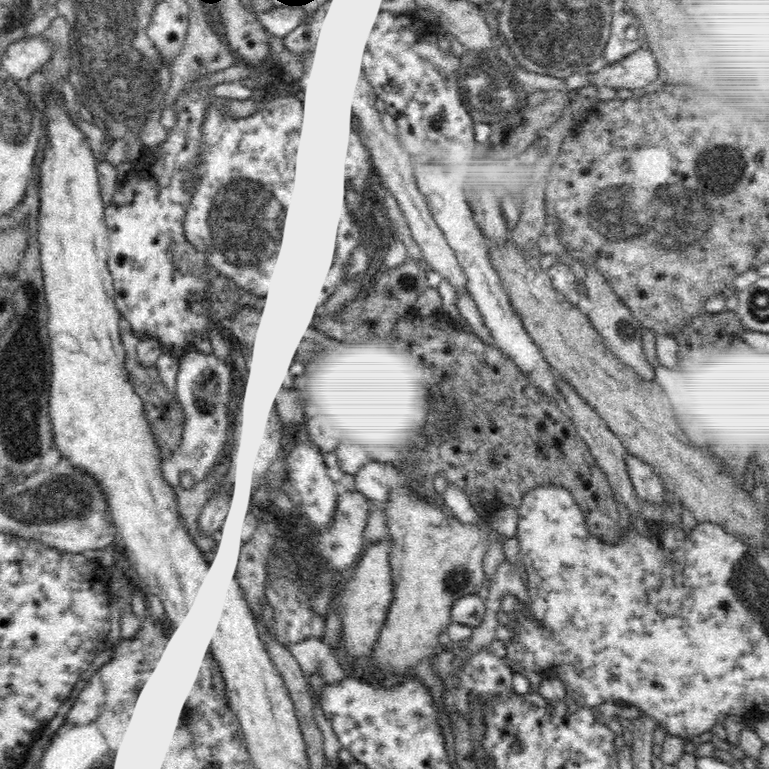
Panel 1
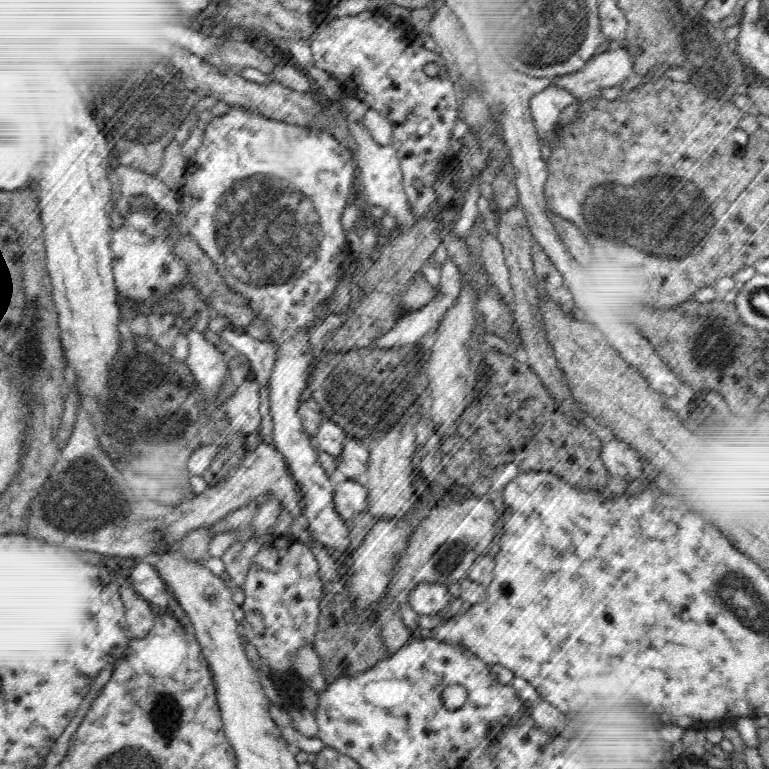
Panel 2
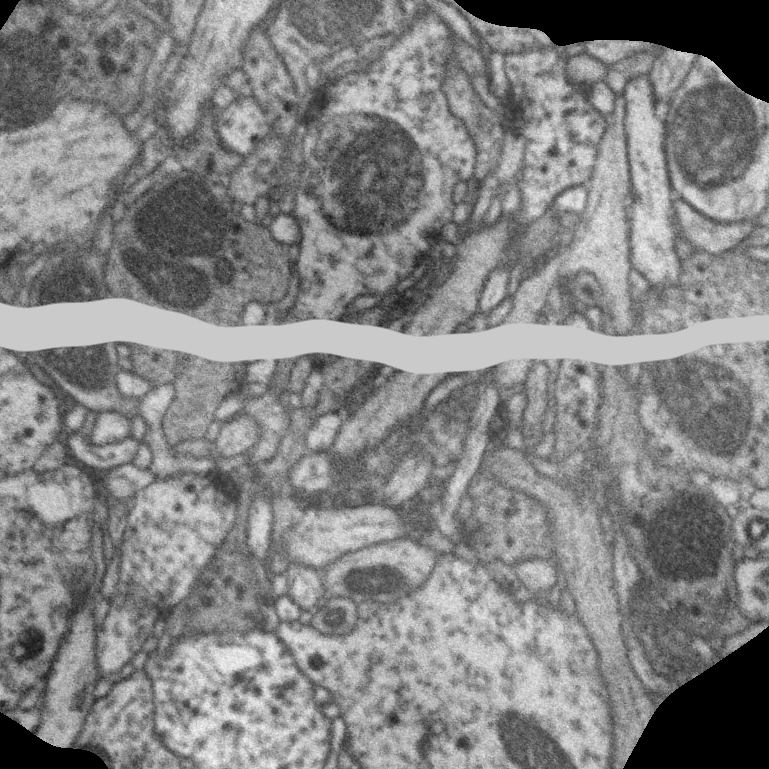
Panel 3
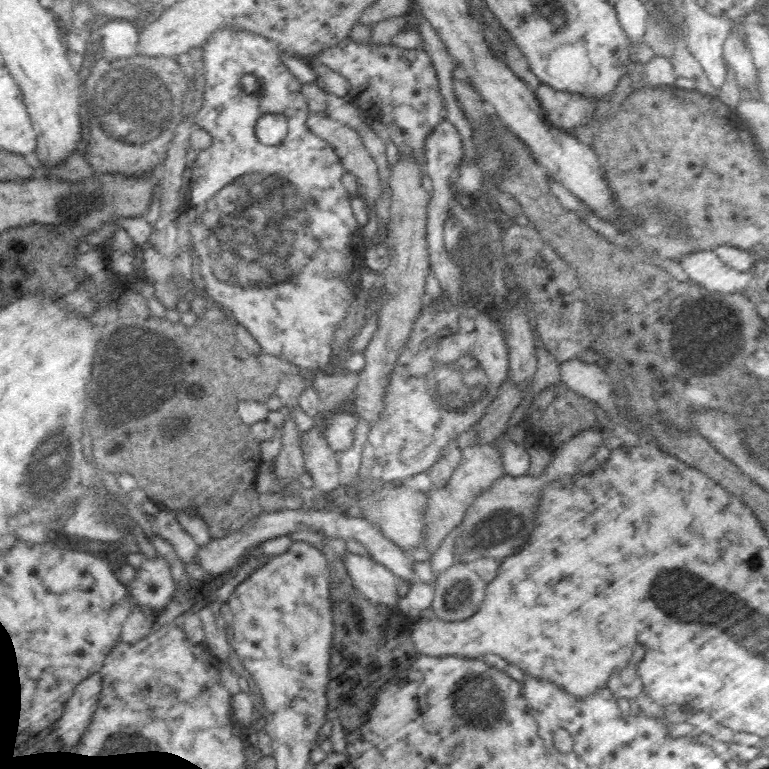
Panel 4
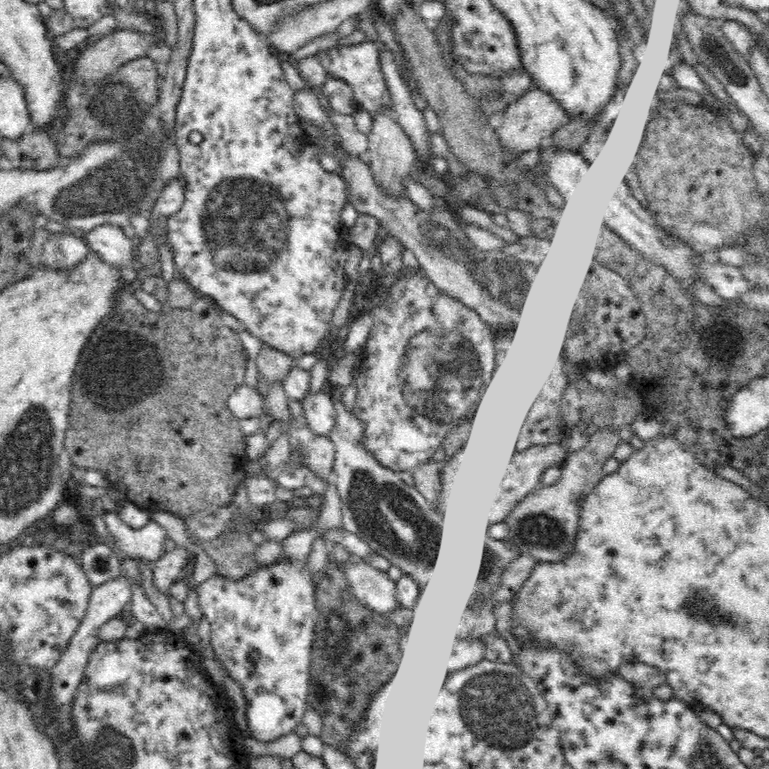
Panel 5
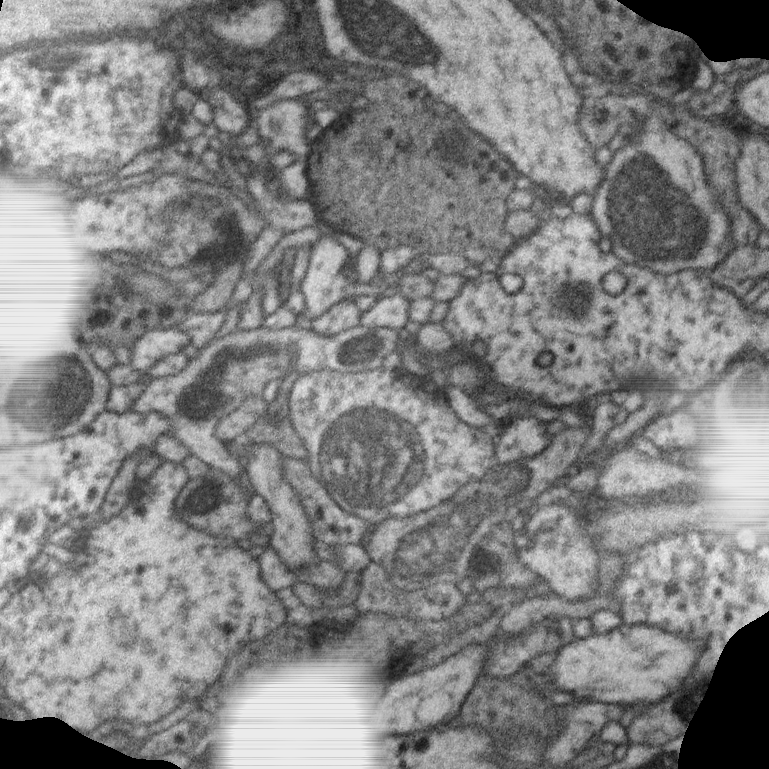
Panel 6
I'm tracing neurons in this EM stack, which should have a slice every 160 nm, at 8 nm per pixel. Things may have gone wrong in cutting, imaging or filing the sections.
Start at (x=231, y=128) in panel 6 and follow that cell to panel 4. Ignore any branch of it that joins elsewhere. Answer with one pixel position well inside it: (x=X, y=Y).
(x=218, y=558)

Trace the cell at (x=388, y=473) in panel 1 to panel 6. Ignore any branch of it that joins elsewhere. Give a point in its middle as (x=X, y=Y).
(x=391, y=312)

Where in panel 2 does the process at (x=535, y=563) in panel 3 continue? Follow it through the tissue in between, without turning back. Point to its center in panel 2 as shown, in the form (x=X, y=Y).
(x=621, y=459)

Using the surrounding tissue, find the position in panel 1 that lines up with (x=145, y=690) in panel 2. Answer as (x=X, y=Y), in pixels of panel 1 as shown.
(x=124, y=684)

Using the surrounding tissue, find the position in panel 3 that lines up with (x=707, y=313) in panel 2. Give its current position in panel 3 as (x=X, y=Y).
(x=695, y=511)

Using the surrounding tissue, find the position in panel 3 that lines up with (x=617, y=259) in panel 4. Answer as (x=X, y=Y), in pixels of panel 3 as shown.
(x=648, y=415)

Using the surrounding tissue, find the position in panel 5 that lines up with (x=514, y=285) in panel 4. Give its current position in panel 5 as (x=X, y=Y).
(x=494, y=278)

